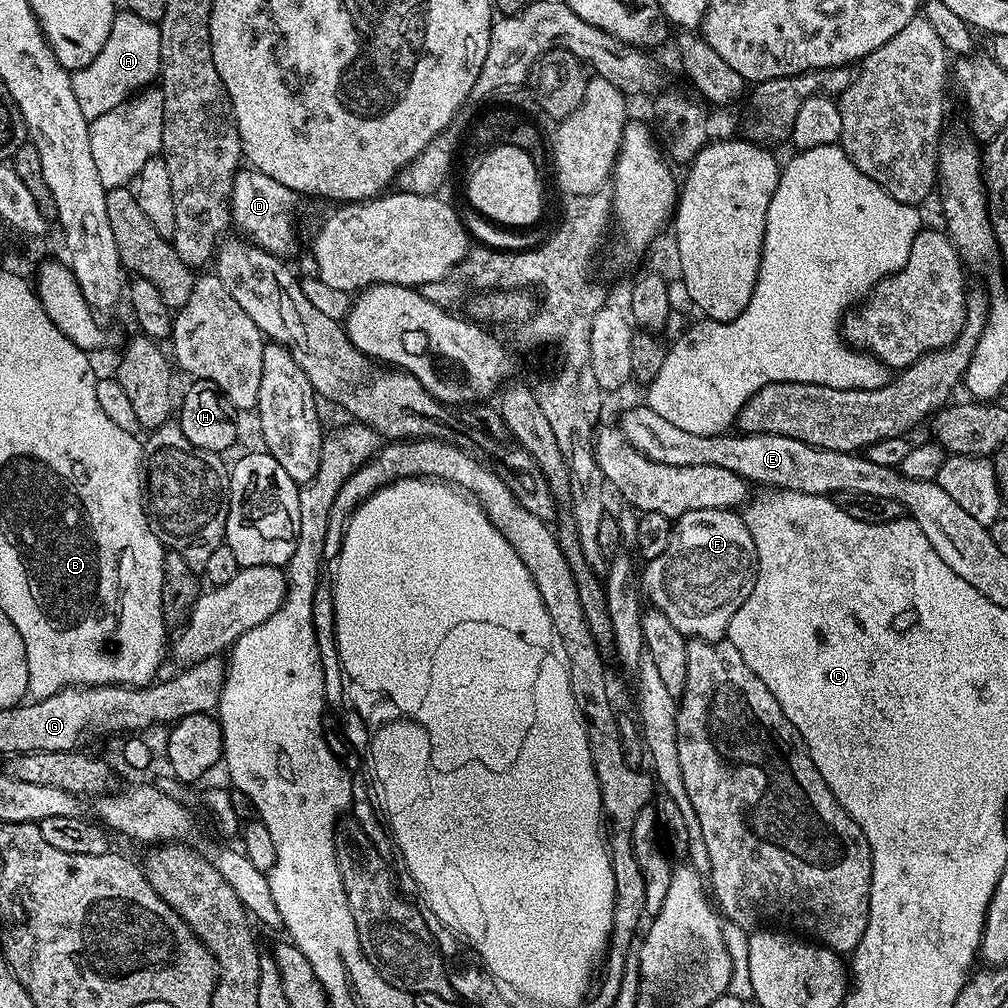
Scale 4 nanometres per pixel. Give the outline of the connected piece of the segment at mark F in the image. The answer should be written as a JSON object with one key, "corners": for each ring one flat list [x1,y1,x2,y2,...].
{"corners":[[690,510,673,523,670,546,643,566,642,592,655,611,670,618,686,638,723,640,728,634,730,618,738,614,738,606,754,590,754,538,750,538,750,530,739,511]]}

